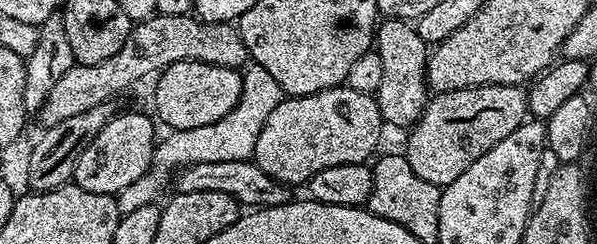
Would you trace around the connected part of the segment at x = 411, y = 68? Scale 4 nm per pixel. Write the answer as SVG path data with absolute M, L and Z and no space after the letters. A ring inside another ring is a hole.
M386 19L376 29L376 52L384 63L384 80L380 83L376 94L378 110L383 122L387 126L409 126L424 112L428 100L426 84L428 46L426 41L420 39L417 28L409 20Z

